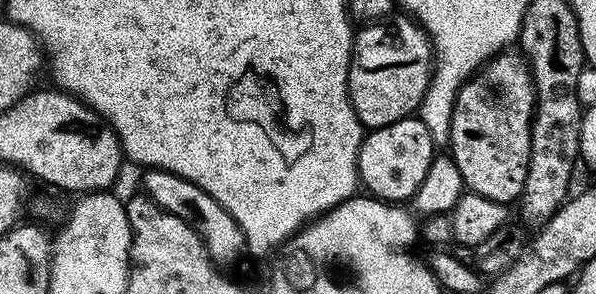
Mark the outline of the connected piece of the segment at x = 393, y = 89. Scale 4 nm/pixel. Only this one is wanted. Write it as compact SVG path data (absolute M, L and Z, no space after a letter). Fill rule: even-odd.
M411 17L396 18L389 18L387 22L376 21L371 25L361 26L364 28L361 31L359 28L354 35L352 60L348 66L348 96L352 102L354 113L360 118L360 124L365 129L394 125L394 121L409 118L419 108L420 102L424 100L428 83L432 79L434 70L432 40L415 19Z

